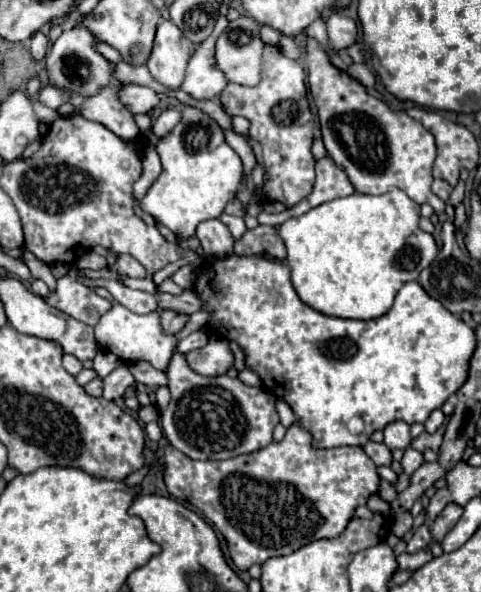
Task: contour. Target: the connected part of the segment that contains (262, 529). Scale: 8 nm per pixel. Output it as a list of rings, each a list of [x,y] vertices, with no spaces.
[[[300,425],[288,427],[284,439],[278,443],[272,443],[256,453],[224,461],[194,461],[172,445],[166,447],[164,483],[168,493],[180,501],[188,501],[214,523],[228,541],[234,565],[242,571],[250,569],[254,563],[264,563],[268,557],[288,555],[310,541],[338,537],[352,519],[354,509],[358,505],[366,505],[368,497],[378,493],[378,481],[380,477],[376,473],[376,465],[368,459],[362,447],[318,449],[312,445],[310,431]]]

